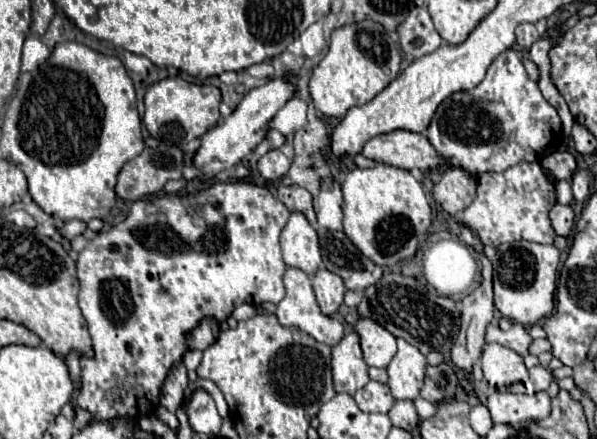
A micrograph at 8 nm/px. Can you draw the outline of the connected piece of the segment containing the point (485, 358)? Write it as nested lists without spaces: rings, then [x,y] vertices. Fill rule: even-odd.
[[[501,344],[485,346],[481,356],[481,368],[485,380],[495,390],[507,390],[515,382],[523,382],[527,388],[531,388],[531,380],[523,364],[523,356]]]

